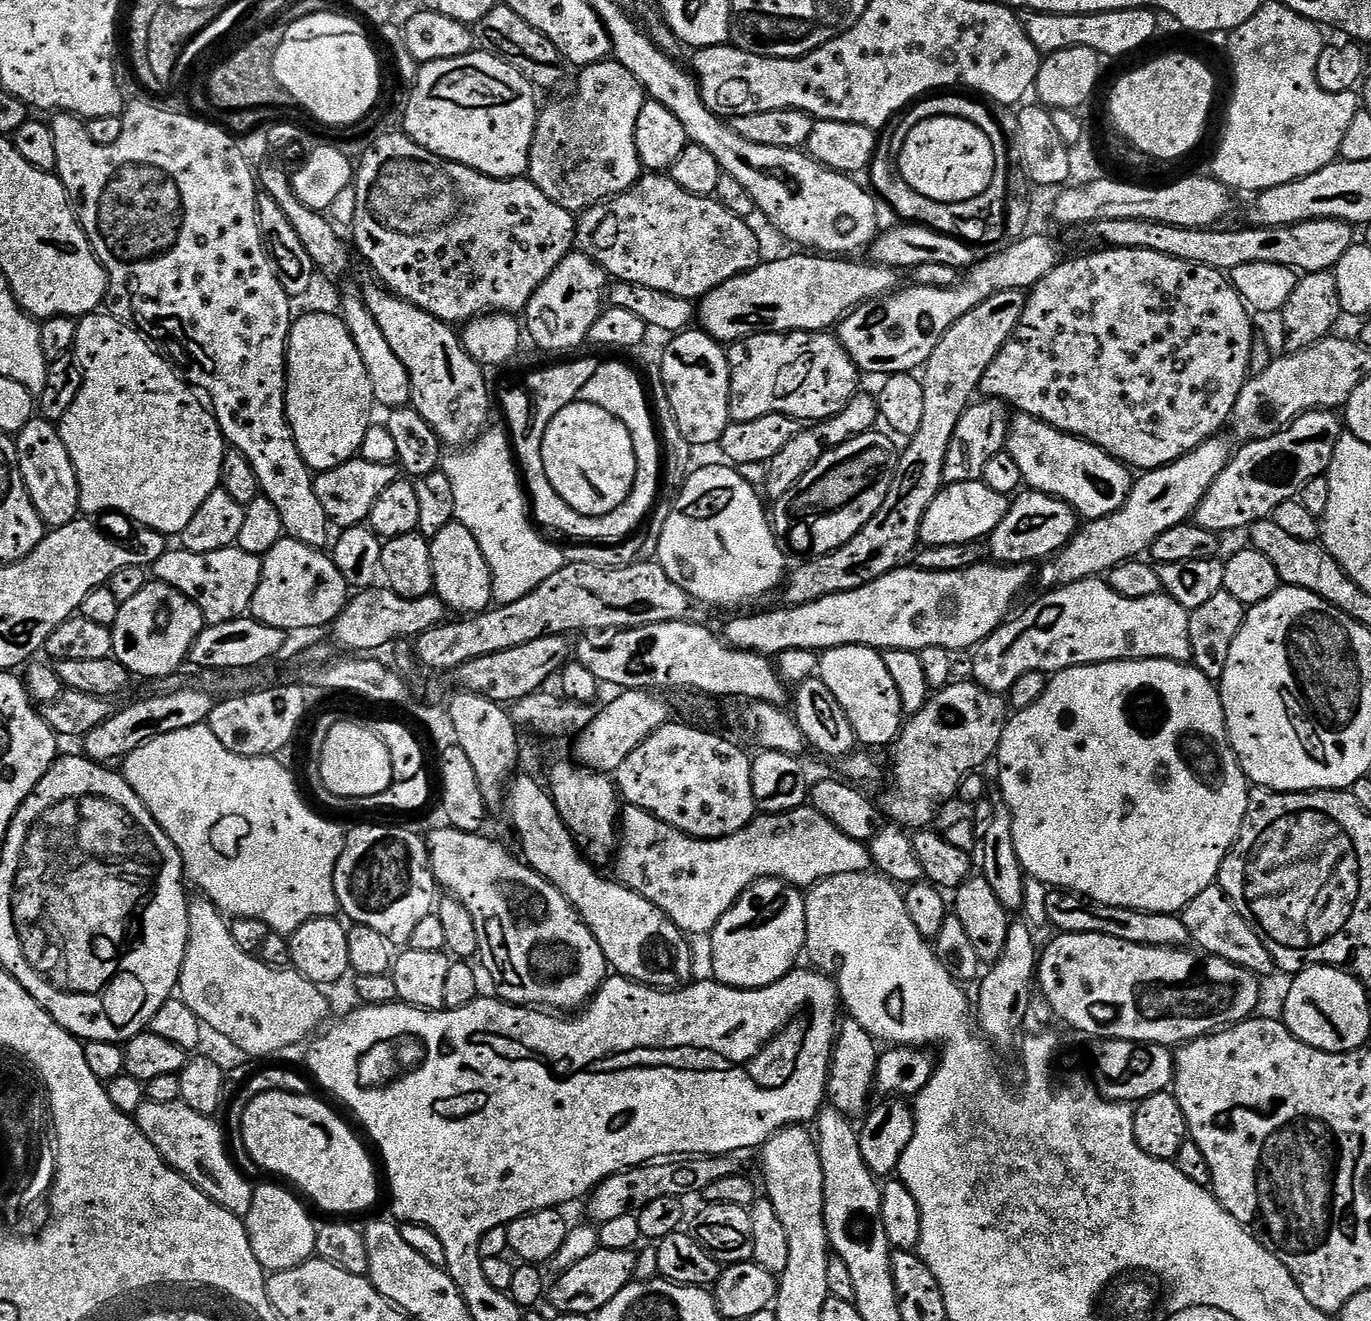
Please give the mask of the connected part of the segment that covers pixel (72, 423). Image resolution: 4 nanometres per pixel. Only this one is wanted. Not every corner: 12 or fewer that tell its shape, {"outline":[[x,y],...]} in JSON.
{"outline":[[79,317],[58,422],[80,511],[169,538],[221,487],[209,405],[131,323]]}

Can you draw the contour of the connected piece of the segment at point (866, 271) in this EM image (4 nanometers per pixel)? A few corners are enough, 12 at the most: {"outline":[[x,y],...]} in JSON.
{"outline":[[800,254],[710,290],[714,340],[827,332],[897,269]]}

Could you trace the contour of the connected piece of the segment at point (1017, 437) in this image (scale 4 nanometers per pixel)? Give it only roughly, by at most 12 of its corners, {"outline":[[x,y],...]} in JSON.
{"outline":[[1035,416],[1006,451],[1031,491],[1085,521],[1132,492],[1128,465]]}

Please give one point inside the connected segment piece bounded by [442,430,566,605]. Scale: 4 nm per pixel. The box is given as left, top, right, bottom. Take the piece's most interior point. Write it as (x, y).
(489, 499)

